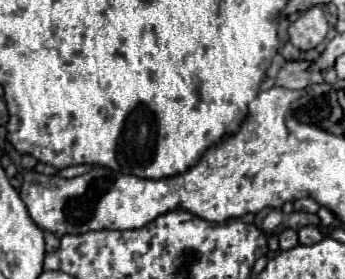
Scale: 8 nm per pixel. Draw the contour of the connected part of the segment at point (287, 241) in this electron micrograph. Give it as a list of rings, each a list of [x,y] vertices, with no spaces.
[[[282,229],[278,233],[278,241],[280,241],[280,249],[286,251],[286,249],[292,249],[298,245],[298,231],[296,229]]]

